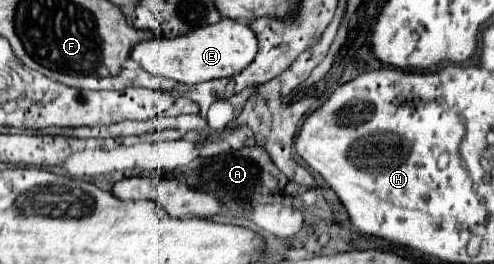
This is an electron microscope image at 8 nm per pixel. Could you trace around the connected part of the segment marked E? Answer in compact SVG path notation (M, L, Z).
M220 19L214 25L204 25L172 39L162 37L162 39L140 41L132 47L130 59L134 59L140 67L144 67L152 75L194 85L194 83L232 77L240 73L244 67L252 63L256 49L258 49L256 35L246 23L240 23L234 19Z

